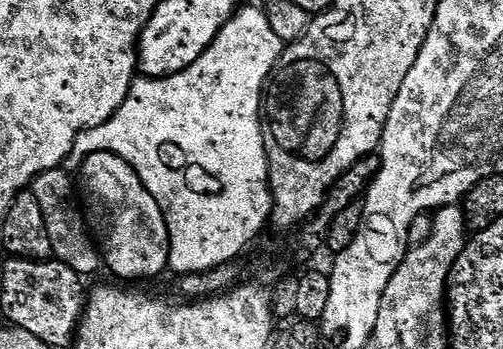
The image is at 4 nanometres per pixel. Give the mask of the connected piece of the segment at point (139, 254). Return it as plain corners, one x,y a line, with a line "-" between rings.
107,152
87,156
79,171
79,194
107,270
109,266
110,272
121,278
157,278
169,270
169,229
165,217
155,196
147,192
127,160

